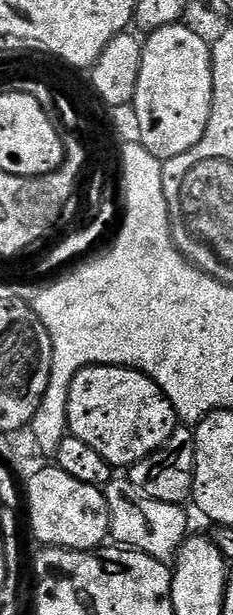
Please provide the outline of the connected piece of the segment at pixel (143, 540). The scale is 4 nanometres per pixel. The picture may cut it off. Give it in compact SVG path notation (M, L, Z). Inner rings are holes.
M130 479L112 480L105 492L111 516L110 540L120 546L141 551L158 561L174 562L180 547L189 536L186 508L149 499L149 495L145 495L145 491L137 488Z

